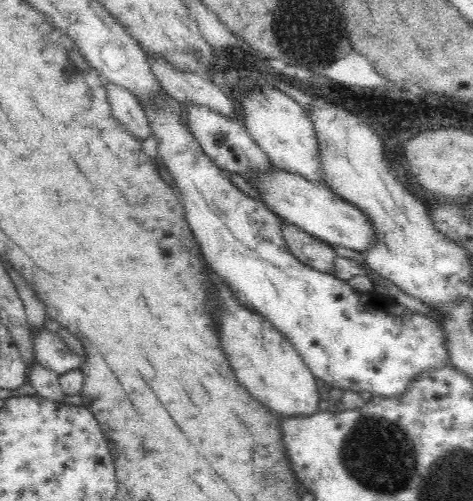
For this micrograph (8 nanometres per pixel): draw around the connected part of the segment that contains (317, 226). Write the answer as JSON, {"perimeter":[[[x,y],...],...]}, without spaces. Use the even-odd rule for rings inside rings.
{"perimeter":[[[270,166],[270,172],[254,172],[256,181],[251,183],[263,198],[270,211],[281,216],[288,223],[296,225],[304,232],[333,246],[344,246],[362,254],[372,246],[374,225],[368,215],[358,207],[339,197],[324,183],[312,182],[303,176],[290,174],[285,170]]]}

